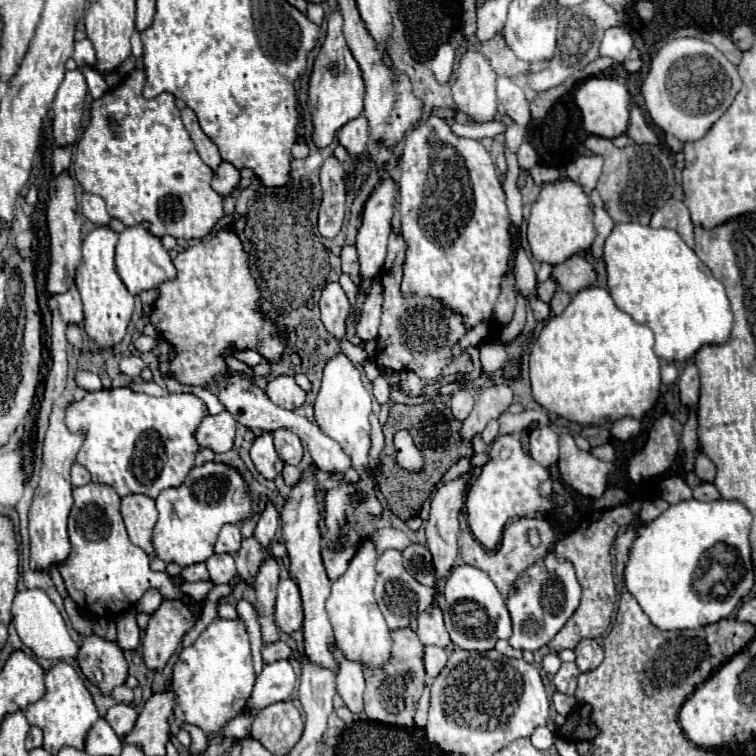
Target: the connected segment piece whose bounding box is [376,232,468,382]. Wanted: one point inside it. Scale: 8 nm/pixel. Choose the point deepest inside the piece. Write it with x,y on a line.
416,333

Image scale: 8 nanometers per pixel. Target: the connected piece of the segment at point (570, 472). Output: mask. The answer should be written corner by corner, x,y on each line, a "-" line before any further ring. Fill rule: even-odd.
572,434
560,436
560,460
558,472
564,482
570,482
574,490
582,490
584,496
602,496
608,482
612,464
594,458
590,452
582,452

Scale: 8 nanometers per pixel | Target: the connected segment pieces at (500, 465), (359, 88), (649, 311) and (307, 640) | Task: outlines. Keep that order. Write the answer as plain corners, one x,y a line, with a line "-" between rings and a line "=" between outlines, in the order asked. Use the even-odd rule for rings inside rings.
498,436
490,444
490,454
486,464
480,466
480,474
470,480
466,492
466,514
468,526
474,538
488,550
494,552
502,542
502,530
508,520
516,518
540,518
542,514
550,512
556,504
564,500
558,498
542,498
538,492
538,484
548,480
550,474
544,466
540,466
532,456
522,450
522,444
514,436
=
336,10
328,16
328,34
314,60
310,84
308,84
308,104
312,112
312,124
314,124
312,142
316,144
316,148
324,150
326,146
330,146
338,130
362,114
362,98
364,98
364,80
360,74
360,66
354,60
344,40
342,16
=
638,222
614,224
612,234
604,242
604,262
608,274
608,290
624,312
628,312
638,324
648,326
654,336
654,352
656,356
676,362
692,358
700,346
704,344
720,344
730,338
732,328
732,310
726,298
726,290
722,282
718,282
712,272
702,264
692,248
680,238
678,232
670,228
652,228
642,226
=
310,466
304,474
302,480
292,488
290,498
284,504
284,510
280,512
282,516
282,536
284,544
288,548
288,558
290,558
290,576
300,588
302,596
302,608
304,608
304,624
302,624
302,634
304,634
304,656
314,662
320,668
338,670
338,662
334,656
334,630
326,612
326,600
330,596
330,586
332,582
328,580
322,558
320,558
320,518
322,518
322,500
318,498
318,490
314,486
314,472
316,466

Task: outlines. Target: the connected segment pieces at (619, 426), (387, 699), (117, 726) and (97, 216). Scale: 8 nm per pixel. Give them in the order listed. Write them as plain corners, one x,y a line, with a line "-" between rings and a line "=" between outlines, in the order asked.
622,418
622,420
614,422
612,434
618,440
630,440
630,438
634,438
640,432
640,428
642,428
640,420
636,420
636,418
=
402,628
398,632
392,632
394,638
394,648
392,656
386,662
386,668
380,668
378,672
370,672
364,668
364,678
366,678
366,694
364,694
364,712
368,714
370,720
384,722
384,724
394,724
394,726
412,726
414,724
414,712
416,704
424,692
426,686
426,672
422,664
422,644
410,628
=
114,704
106,714
106,722
112,726
112,730
116,732
118,738
126,736
134,728
136,718
138,718
136,710
128,704
=
84,192
82,196
82,214
96,226
108,226
110,222
110,214
106,210
106,204
104,204
104,198
98,196
98,194
90,194
90,192

